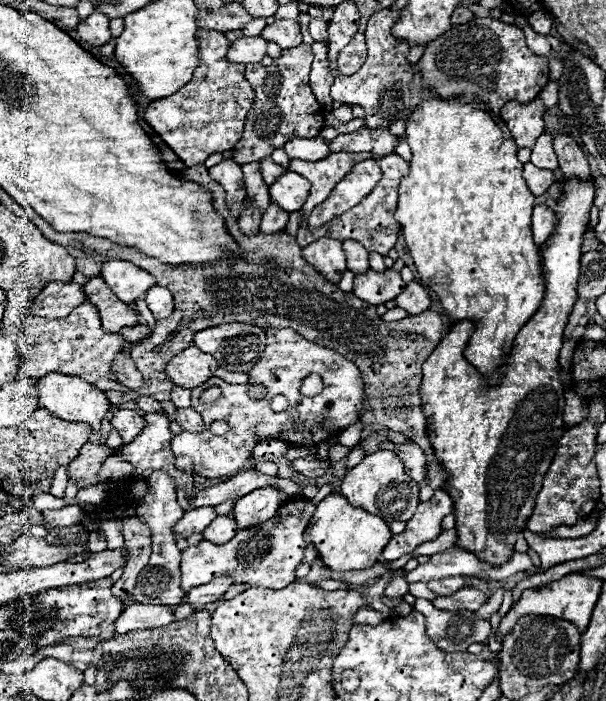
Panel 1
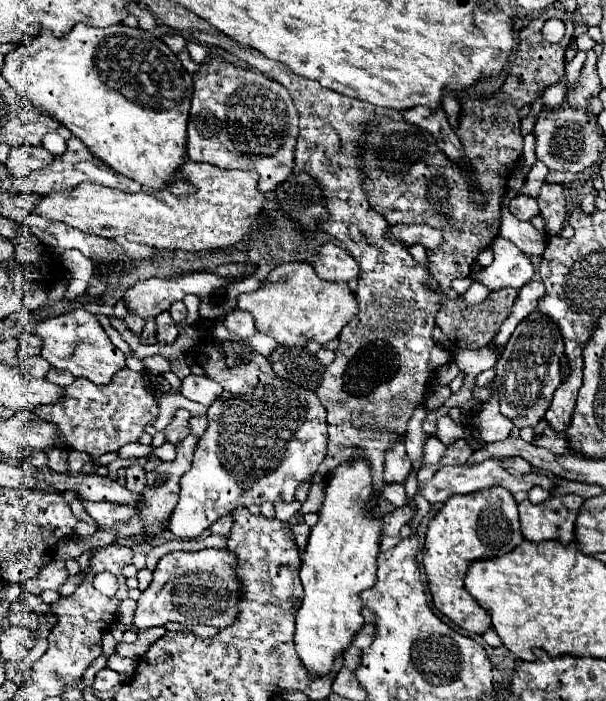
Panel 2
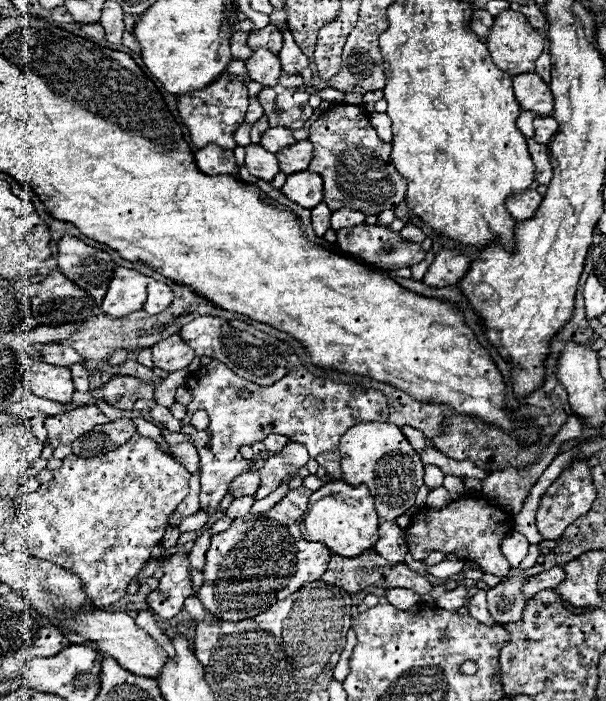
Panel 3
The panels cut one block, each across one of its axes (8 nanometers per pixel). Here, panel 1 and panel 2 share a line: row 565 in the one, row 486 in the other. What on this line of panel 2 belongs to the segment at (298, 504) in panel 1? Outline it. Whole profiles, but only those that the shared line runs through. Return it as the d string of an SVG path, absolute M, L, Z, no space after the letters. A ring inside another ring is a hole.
M200 322L196 328L198 328L198 332L200 332L200 338L198 338L198 342L194 344L194 352L198 354L198 358L206 358L204 360L204 370L206 370L206 376L208 378L212 378L212 380L216 380L218 384L222 384L222 388L224 388L224 392L222 392L222 396L208 408L208 428L206 428L206 432L202 434L202 438L198 440L198 446L196 446L196 450L194 450L194 462L192 462L192 468L182 476L182 492L180 492L180 500L178 500L178 504L176 504L176 508L174 508L174 512L172 512L172 516L170 516L170 530L178 536L178 538L198 538L200 534L204 534L204 530L206 528L210 528L220 516L226 516L226 514L232 514L234 510L238 510L238 508L248 508L248 506L252 506L252 504L256 504L256 506L260 506L262 502L272 502L272 504L278 504L278 502L294 502L296 500L296 490L298 490L298 486L302 486L302 484L312 484L312 480L314 480L314 472L318 470L318 466L322 464L322 460L326 458L326 432L328 432L328 428L326 428L326 410L324 410L324 406L322 406L322 402L318 400L318 396L316 396L316 392L314 390L306 390L306 388L302 388L302 386L296 386L296 384L282 384L282 380L280 378L274 378L272 374L268 374L264 368L260 368L260 366L256 366L254 370L252 370L252 374L250 374L250 364L246 364L246 366L234 366L234 368L224 368L222 366L222 362L220 360L216 360L216 358L220 358L220 354L214 350L214 336L212 336L212 326L214 326L214 322Z

